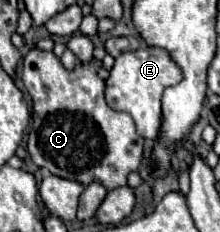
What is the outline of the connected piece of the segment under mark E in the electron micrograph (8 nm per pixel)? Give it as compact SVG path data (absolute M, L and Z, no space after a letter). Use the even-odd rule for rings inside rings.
M140 47L138 51L126 51L116 59L110 71L110 77L106 79L106 103L114 111L126 111L134 119L136 131L144 139L156 139L160 131L160 123L162 123L160 99L162 99L164 87L176 85L180 81L182 81L182 71L170 59L166 51L152 49L152 47Z

